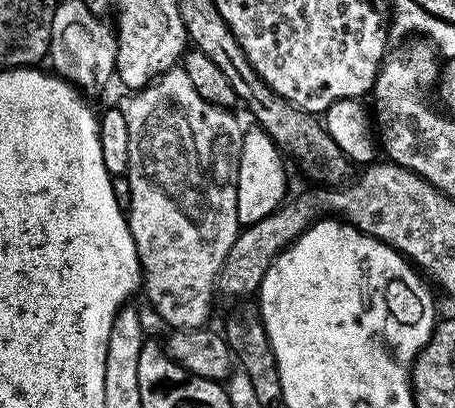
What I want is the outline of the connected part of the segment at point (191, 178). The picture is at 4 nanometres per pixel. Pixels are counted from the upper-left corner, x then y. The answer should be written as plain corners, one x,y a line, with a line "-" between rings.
158,78
152,79
148,86
135,90
134,95
126,104
121,104
120,109
124,113
124,121
128,121
128,165
130,166
128,178
130,180
130,206
128,208
128,222
130,225
130,232
132,233
132,241
136,245
136,253
138,260
142,266
142,281
144,284
144,292
150,298
152,306
158,310
158,315
166,323
171,323
169,326
174,329
181,329
184,327
206,327
208,321
206,318
210,315
210,306
214,303
214,295
216,296
216,288
218,285
218,276
222,273
222,262
228,257
228,249
232,249
232,241
236,241
240,226
237,219
237,167
240,165
241,141
244,132
243,125
238,124
238,119
233,114
233,110
217,107
208,101
204,101
204,97
200,97
200,93
196,93
196,89
192,89
192,81
186,83
161,83

